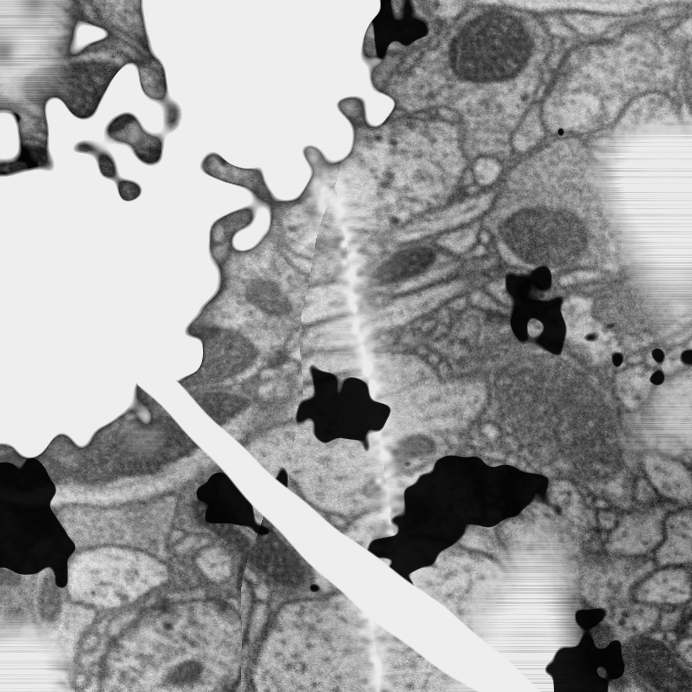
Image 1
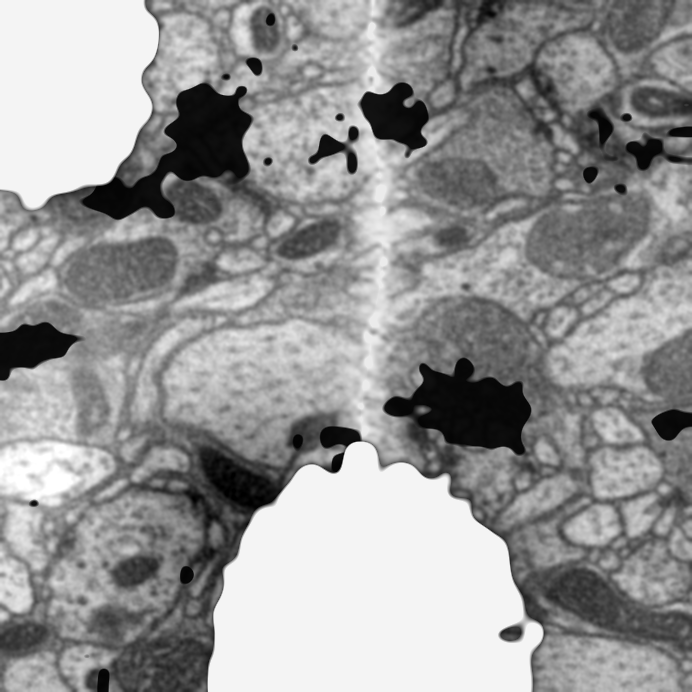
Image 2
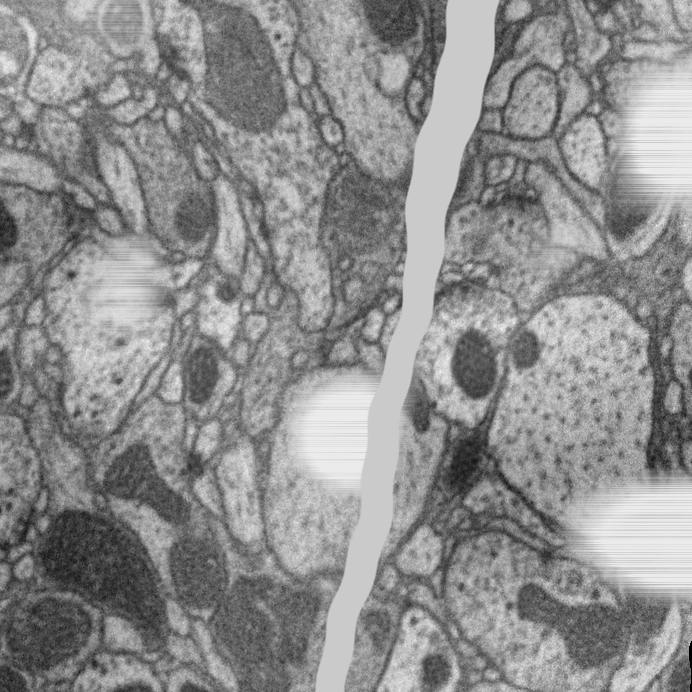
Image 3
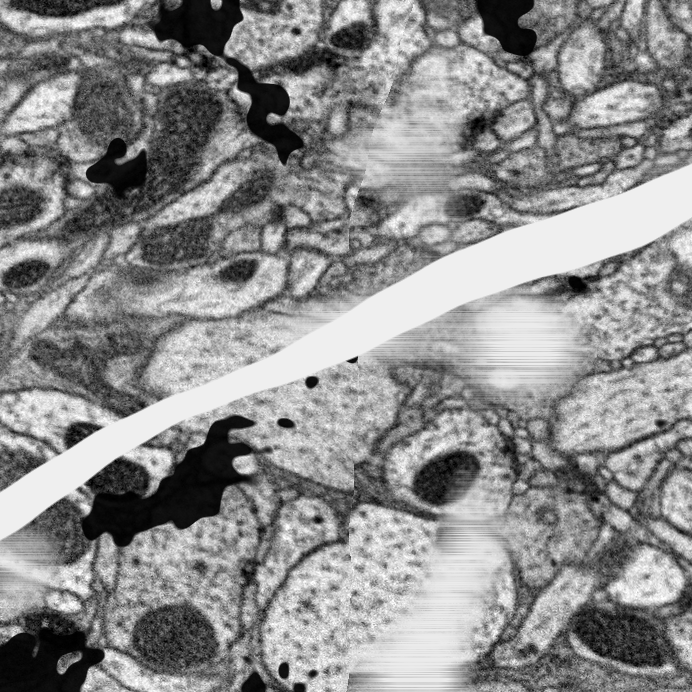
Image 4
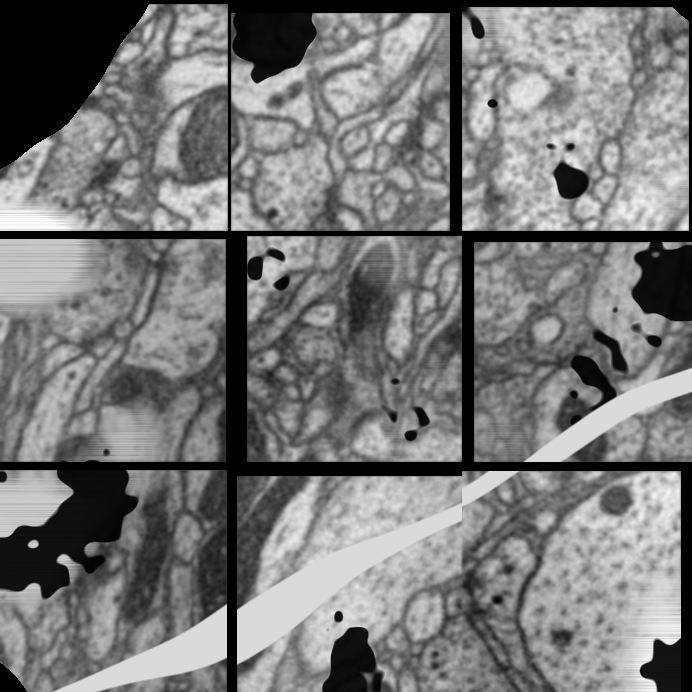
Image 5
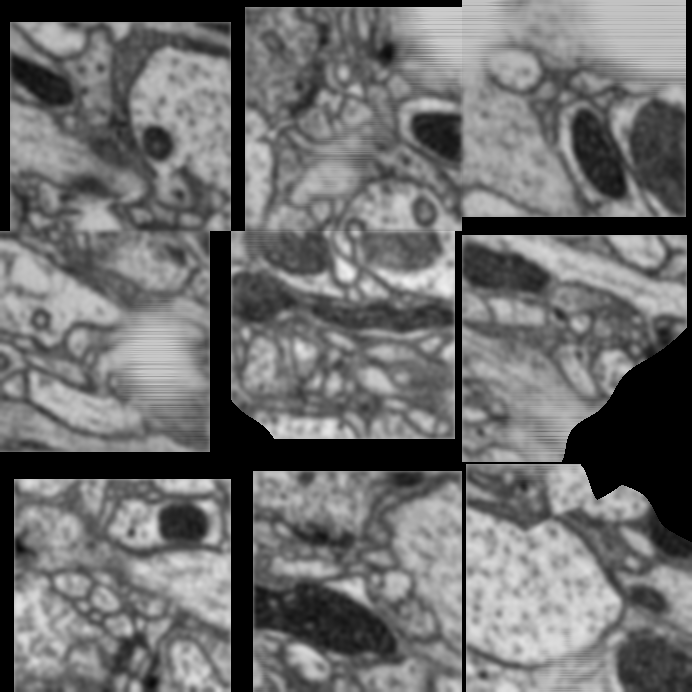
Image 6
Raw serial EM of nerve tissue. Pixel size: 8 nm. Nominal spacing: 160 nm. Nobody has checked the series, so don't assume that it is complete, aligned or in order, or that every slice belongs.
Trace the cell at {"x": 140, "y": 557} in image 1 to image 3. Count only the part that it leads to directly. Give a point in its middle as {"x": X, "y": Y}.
{"x": 421, "y": 679}

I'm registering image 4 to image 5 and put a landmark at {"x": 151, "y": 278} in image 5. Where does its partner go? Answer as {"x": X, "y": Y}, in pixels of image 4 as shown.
{"x": 300, "y": 53}

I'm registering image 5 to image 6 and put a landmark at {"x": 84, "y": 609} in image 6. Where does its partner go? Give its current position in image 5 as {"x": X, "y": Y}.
{"x": 596, "y": 168}

